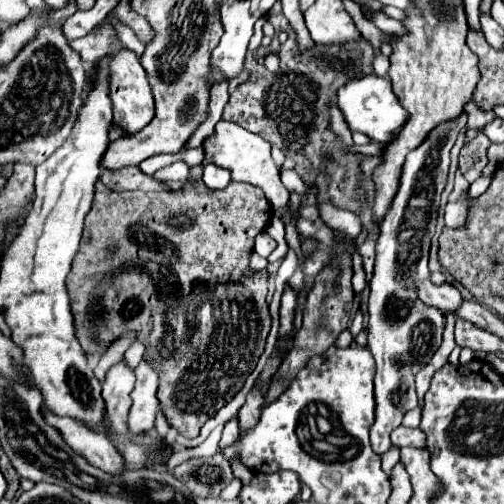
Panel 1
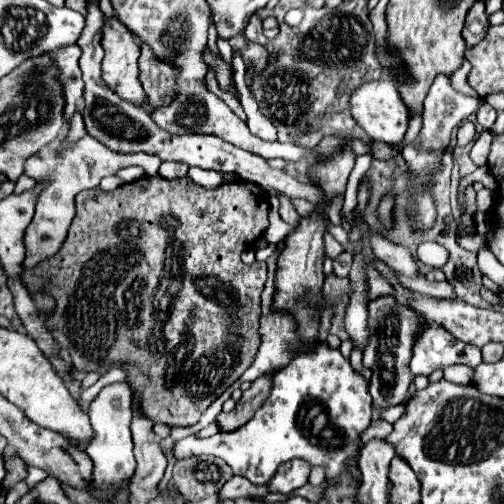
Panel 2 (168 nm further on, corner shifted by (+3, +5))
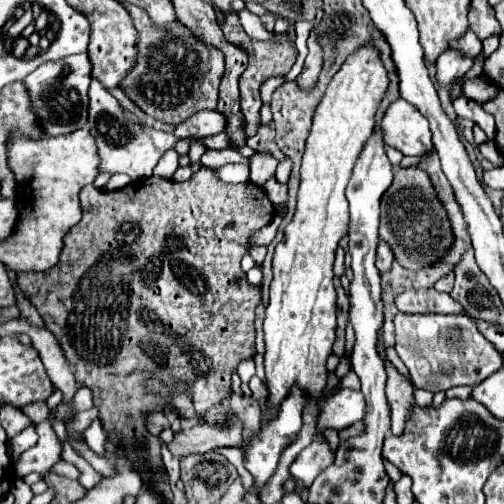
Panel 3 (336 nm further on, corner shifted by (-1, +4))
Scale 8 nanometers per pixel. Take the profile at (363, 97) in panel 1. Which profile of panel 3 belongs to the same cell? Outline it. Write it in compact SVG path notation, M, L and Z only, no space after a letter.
M392 101L382 117L380 129L384 143L402 151L404 155L424 155L432 149L428 121L408 101Z

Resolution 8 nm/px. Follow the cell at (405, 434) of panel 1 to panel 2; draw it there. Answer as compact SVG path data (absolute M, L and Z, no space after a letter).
M374 420L366 432L362 432L362 444L368 444L372 438L386 438L392 432L392 424L384 420Z

